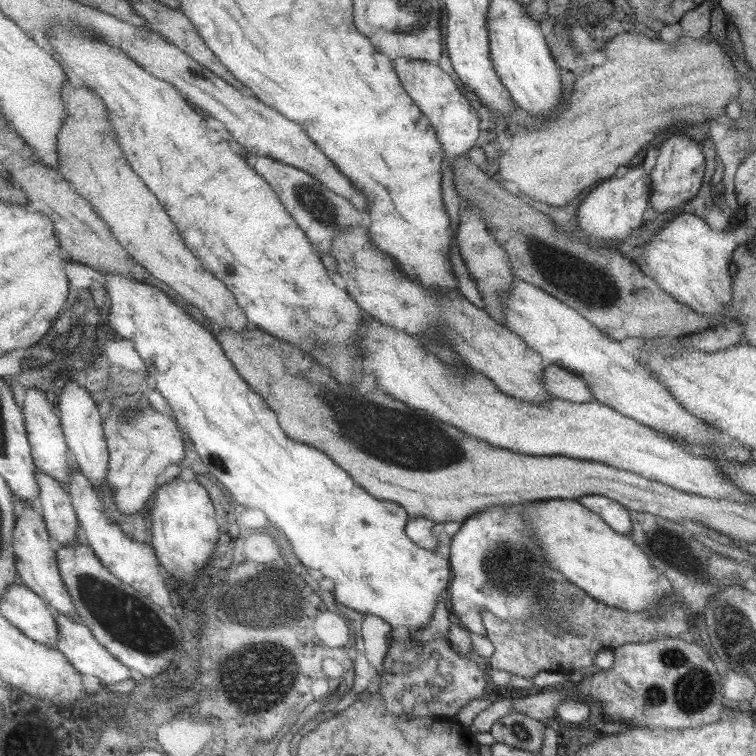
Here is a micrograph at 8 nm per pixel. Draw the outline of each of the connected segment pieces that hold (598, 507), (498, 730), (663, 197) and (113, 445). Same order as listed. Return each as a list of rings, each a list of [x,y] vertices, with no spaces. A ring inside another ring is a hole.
[[[588,495],[578,498],[577,501],[599,514],[606,524],[616,532],[628,535],[633,531],[633,520],[629,509],[607,496]]]
[[[510,713],[497,720],[489,730],[496,743],[507,744],[538,754],[544,742],[545,724],[525,714]]]
[[[675,131],[659,147],[657,161],[650,175],[651,193],[649,198],[649,216],[654,219],[657,212],[672,212],[682,204],[692,200],[700,186],[704,176],[705,160],[702,147],[693,138],[685,135],[685,131]]]
[[[147,392],[126,394],[116,401],[112,412],[106,415],[105,428],[111,450],[108,485],[123,513],[139,513],[146,508],[146,502],[150,502],[150,498],[158,493],[158,476],[172,464],[181,466],[187,457],[184,430],[174,413],[169,416],[152,406]],[[131,412],[137,413],[129,417]]]

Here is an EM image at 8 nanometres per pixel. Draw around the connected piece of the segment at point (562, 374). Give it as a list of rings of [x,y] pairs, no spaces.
[[[548,363],[544,371],[545,389],[553,394],[554,399],[569,400],[572,402],[590,402],[595,400],[594,393],[590,385],[578,373],[568,370],[563,366]]]

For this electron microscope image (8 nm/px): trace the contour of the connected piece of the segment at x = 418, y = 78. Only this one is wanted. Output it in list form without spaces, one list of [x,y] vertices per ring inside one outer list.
[[[401,56],[394,59],[393,64],[397,67],[398,76],[401,76],[406,92],[413,97],[435,128],[445,162],[455,162],[459,156],[467,154],[480,132],[479,116],[477,110],[462,95],[456,82],[435,61]]]

